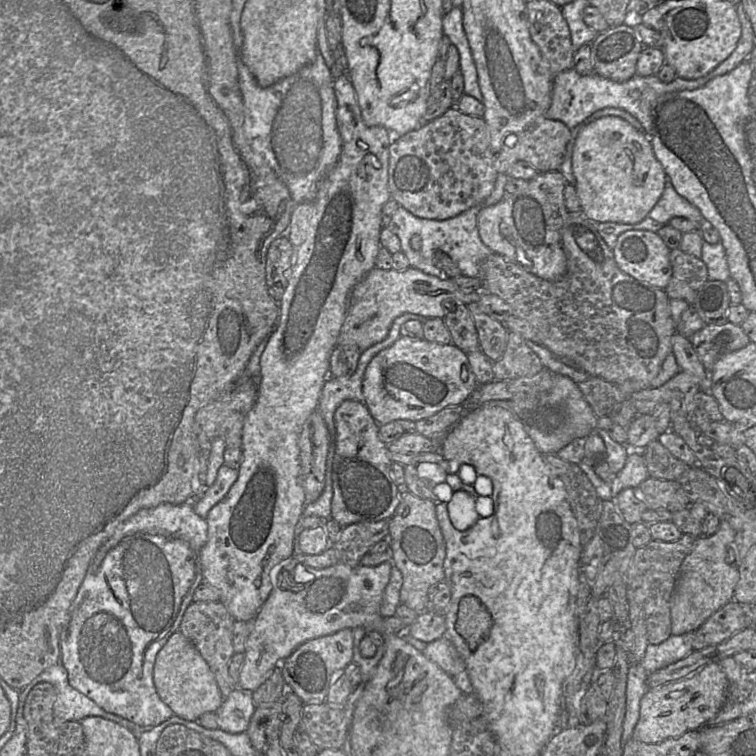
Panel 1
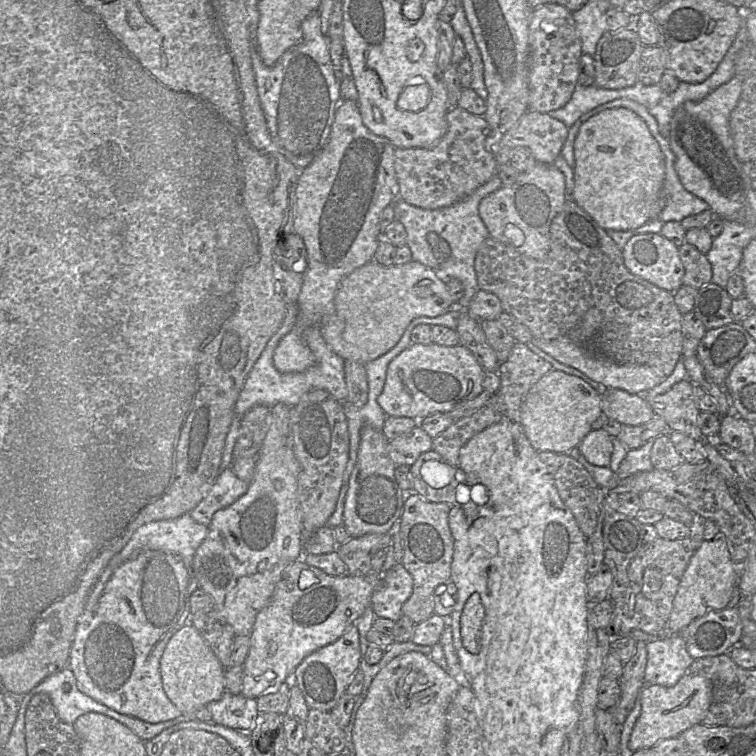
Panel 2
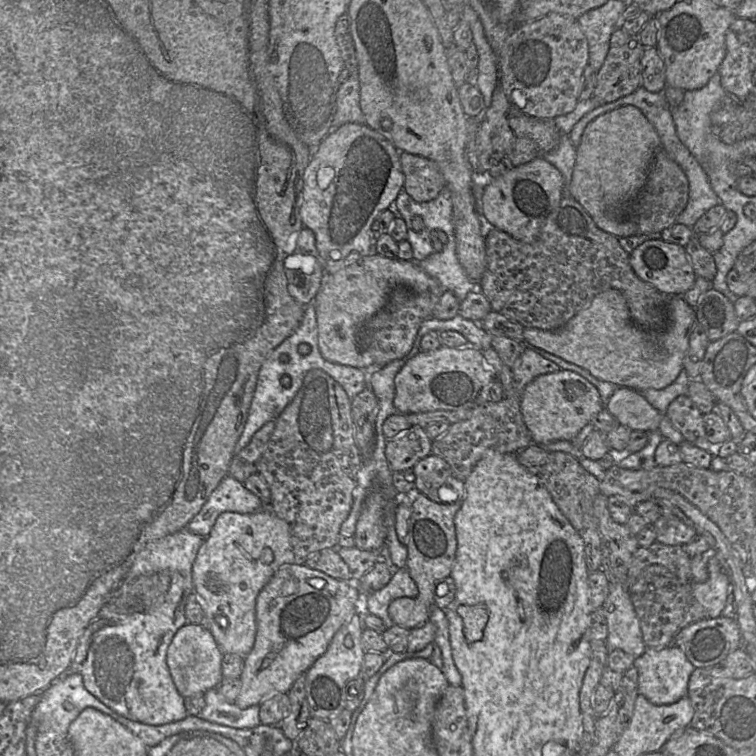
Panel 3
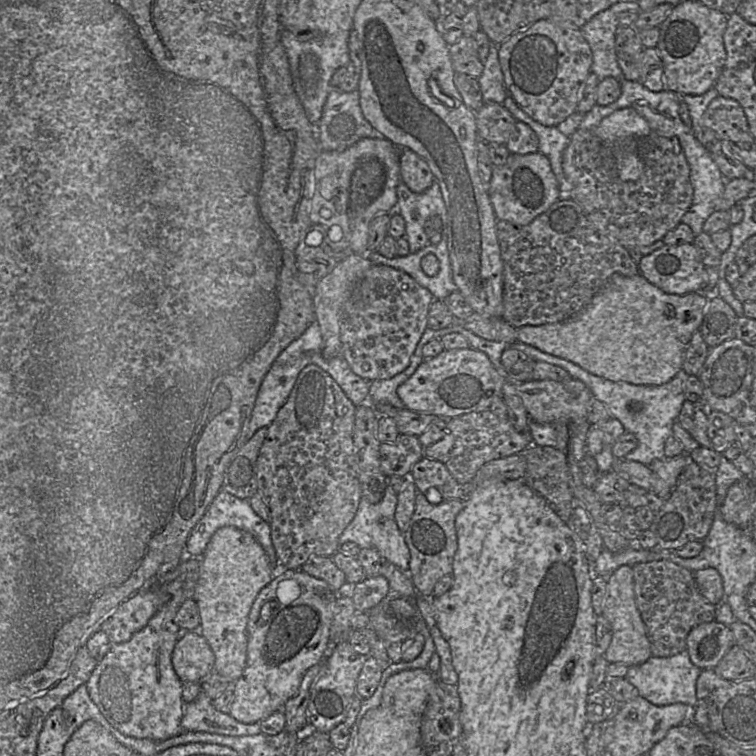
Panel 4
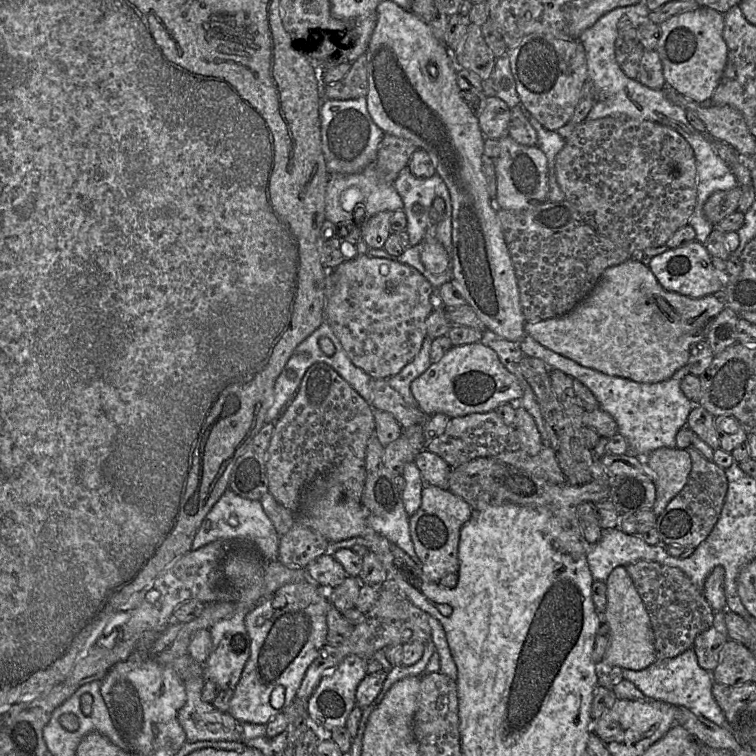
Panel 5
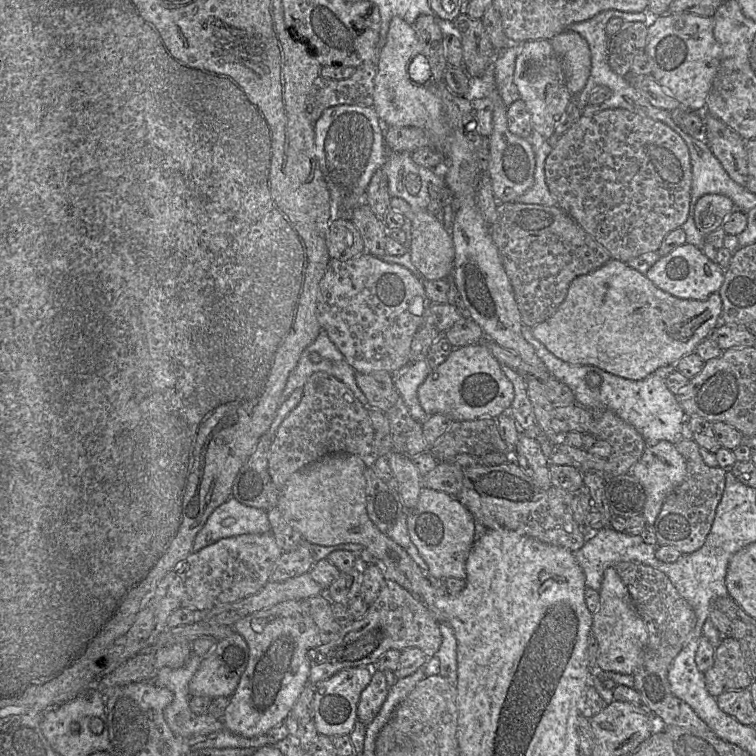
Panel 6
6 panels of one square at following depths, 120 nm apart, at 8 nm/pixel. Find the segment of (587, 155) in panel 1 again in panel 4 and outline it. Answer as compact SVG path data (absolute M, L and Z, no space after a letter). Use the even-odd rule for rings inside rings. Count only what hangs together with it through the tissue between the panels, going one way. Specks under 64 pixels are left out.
M633 108L614 111L594 129L594 134L614 146L619 178L636 181L644 172L639 141L651 132L647 120Z

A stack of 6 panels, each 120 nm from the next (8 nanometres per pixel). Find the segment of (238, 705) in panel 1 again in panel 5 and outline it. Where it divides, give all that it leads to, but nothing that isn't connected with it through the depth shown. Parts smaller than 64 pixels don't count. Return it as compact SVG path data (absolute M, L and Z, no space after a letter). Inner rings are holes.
M203 677L184 681L186 691L186 703L177 713L177 720L185 732L188 742L198 741L231 741L244 743L249 739L266 735L264 724L242 723L233 718L228 712L217 710L212 703L204 702L201 692L204 687Z

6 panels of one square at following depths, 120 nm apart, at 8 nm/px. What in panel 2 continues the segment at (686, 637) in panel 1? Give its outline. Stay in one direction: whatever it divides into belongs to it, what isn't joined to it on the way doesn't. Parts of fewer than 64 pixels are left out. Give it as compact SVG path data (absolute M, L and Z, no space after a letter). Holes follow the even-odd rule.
M679 635L649 642L646 650L645 685L672 687L688 672L694 661L687 651L684 639Z

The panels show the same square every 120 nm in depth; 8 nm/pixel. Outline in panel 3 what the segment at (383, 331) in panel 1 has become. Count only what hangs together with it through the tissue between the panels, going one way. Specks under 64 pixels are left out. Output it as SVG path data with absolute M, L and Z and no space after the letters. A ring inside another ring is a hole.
M359 253L349 254L346 260L349 264L336 273L326 274L324 272L321 287L313 301L318 324L318 346L322 357L330 362L370 371L372 370L371 359L365 360L362 356L358 344L359 332L368 320L386 306L392 291L397 287L405 287L413 291L418 296L418 304L423 310L423 319L429 319L433 318L434 308L445 289L415 261L391 259L379 254L362 257Z

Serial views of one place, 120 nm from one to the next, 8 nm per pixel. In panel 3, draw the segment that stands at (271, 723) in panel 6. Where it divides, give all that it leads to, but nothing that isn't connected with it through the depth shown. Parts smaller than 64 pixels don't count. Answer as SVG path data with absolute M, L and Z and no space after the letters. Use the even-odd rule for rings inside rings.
M303 562L284 564L261 589L256 599L256 636L252 650L244 657L240 675L241 688L235 704L246 709L273 693L288 693L296 679L328 648L334 634L356 612L362 611L362 595L354 582L330 577Z

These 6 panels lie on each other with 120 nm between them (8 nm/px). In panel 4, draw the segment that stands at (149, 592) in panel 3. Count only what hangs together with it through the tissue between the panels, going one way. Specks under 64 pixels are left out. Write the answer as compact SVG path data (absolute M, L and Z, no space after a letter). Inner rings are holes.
M171 598L130 640L113 646L86 683L93 702L125 735L161 741L185 732L181 725L184 708L182 682L172 665L172 652L182 633L175 623L182 603Z

